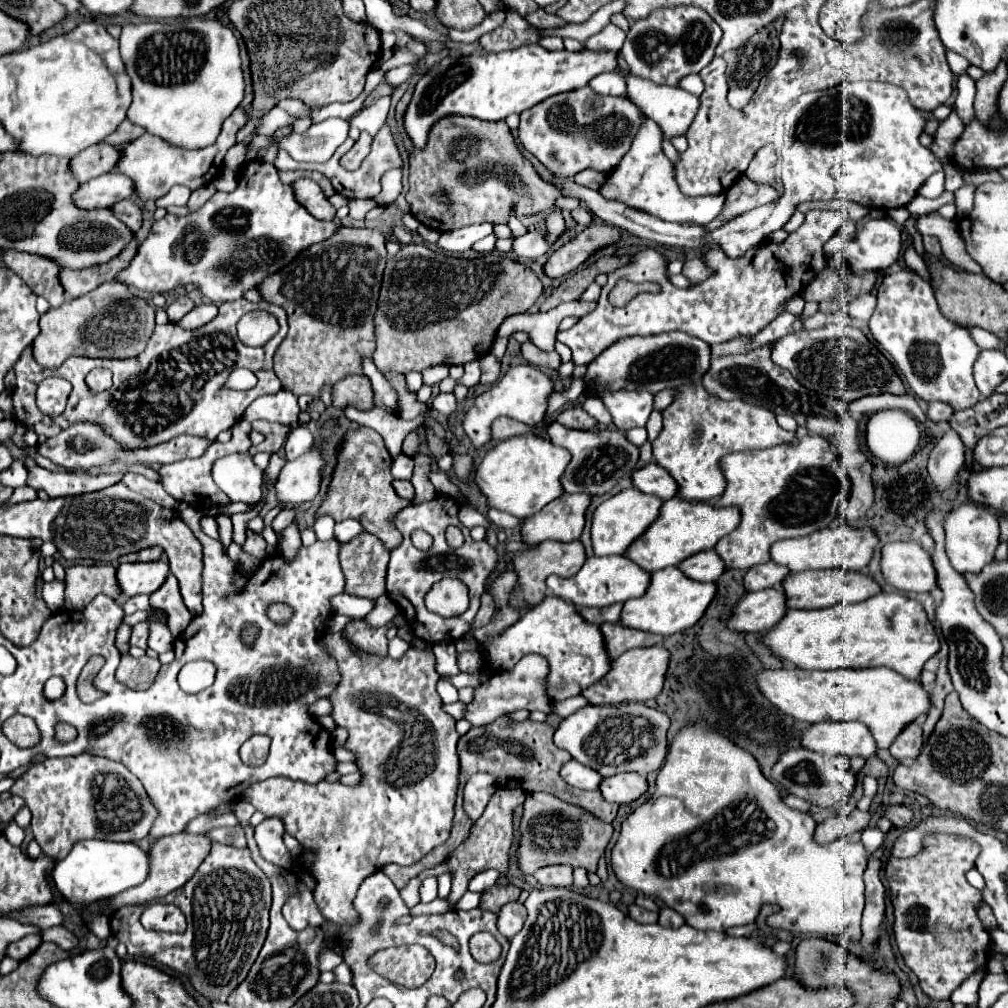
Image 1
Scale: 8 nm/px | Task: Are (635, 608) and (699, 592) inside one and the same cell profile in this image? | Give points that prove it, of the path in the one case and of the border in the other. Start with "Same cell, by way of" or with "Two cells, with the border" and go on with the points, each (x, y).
Same cell, by way of (666, 601)

